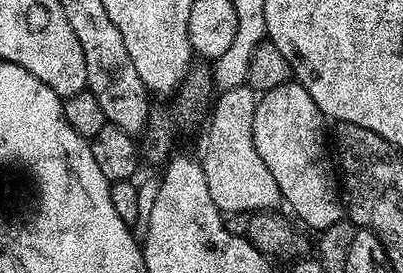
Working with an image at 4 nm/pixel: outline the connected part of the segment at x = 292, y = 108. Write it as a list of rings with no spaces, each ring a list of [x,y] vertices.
[[[296,80],[282,83],[278,87],[263,93],[261,97],[258,98],[258,107],[254,113],[254,123],[252,124],[256,152],[260,152],[260,160],[264,160],[264,165],[268,168],[268,172],[272,172],[272,180],[276,180],[276,184],[282,193],[282,202],[285,203],[285,205],[290,205],[291,211],[289,210],[289,213],[310,232],[321,232],[328,228],[332,228],[332,224],[341,222],[344,218],[344,198],[340,193],[340,182],[336,177],[336,170],[332,165],[331,159],[330,162],[326,159],[326,146],[328,150],[328,126],[326,130],[326,125],[328,125],[327,119],[320,112],[320,108],[316,108],[316,100],[312,100],[312,96],[308,96],[306,89],[304,89]]]

